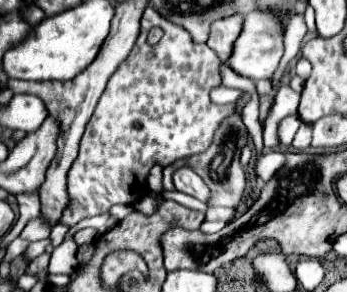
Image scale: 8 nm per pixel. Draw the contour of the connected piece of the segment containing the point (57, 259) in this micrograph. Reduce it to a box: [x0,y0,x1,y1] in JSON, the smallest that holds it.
[47,219,89,275]

